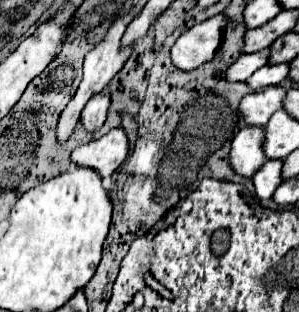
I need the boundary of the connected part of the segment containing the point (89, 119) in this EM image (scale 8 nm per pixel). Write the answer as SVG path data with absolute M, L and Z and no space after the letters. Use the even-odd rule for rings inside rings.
M102 90L98 94L94 94L88 104L84 106L82 110L82 124L86 130L90 132L96 132L98 128L102 128L104 120L106 120L106 112L110 108L110 92L108 90Z

